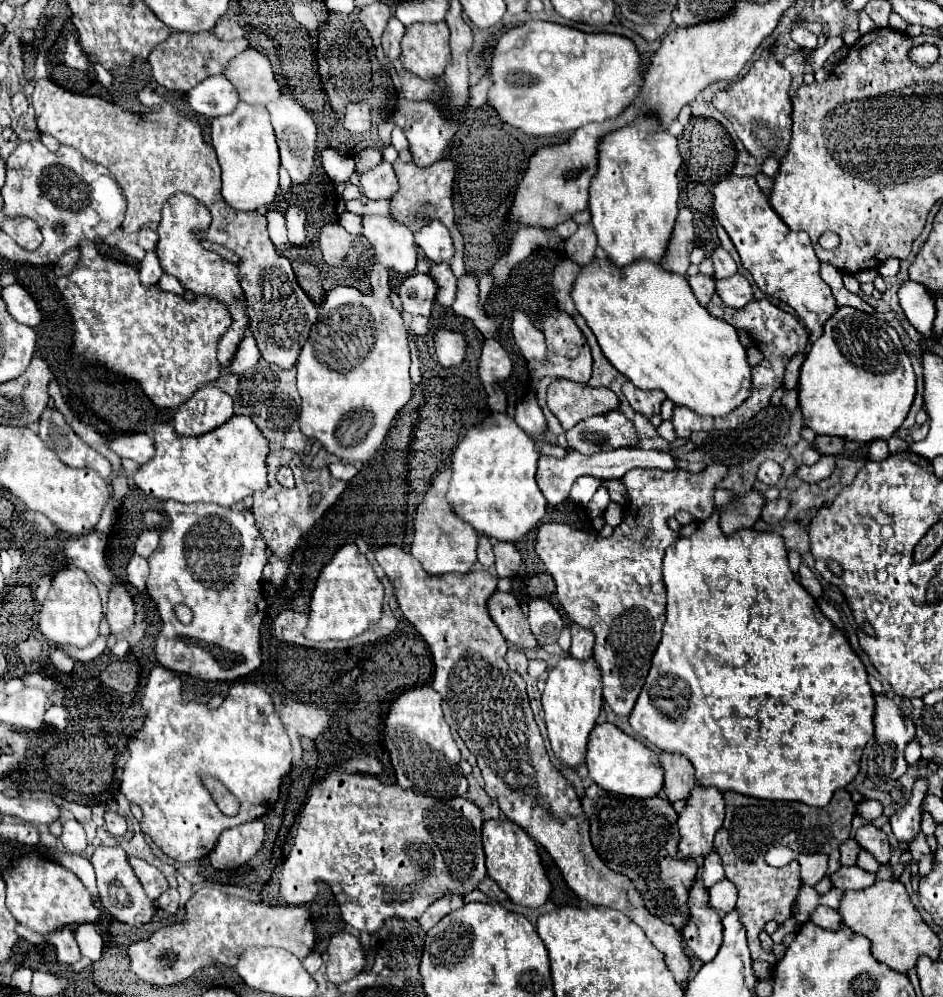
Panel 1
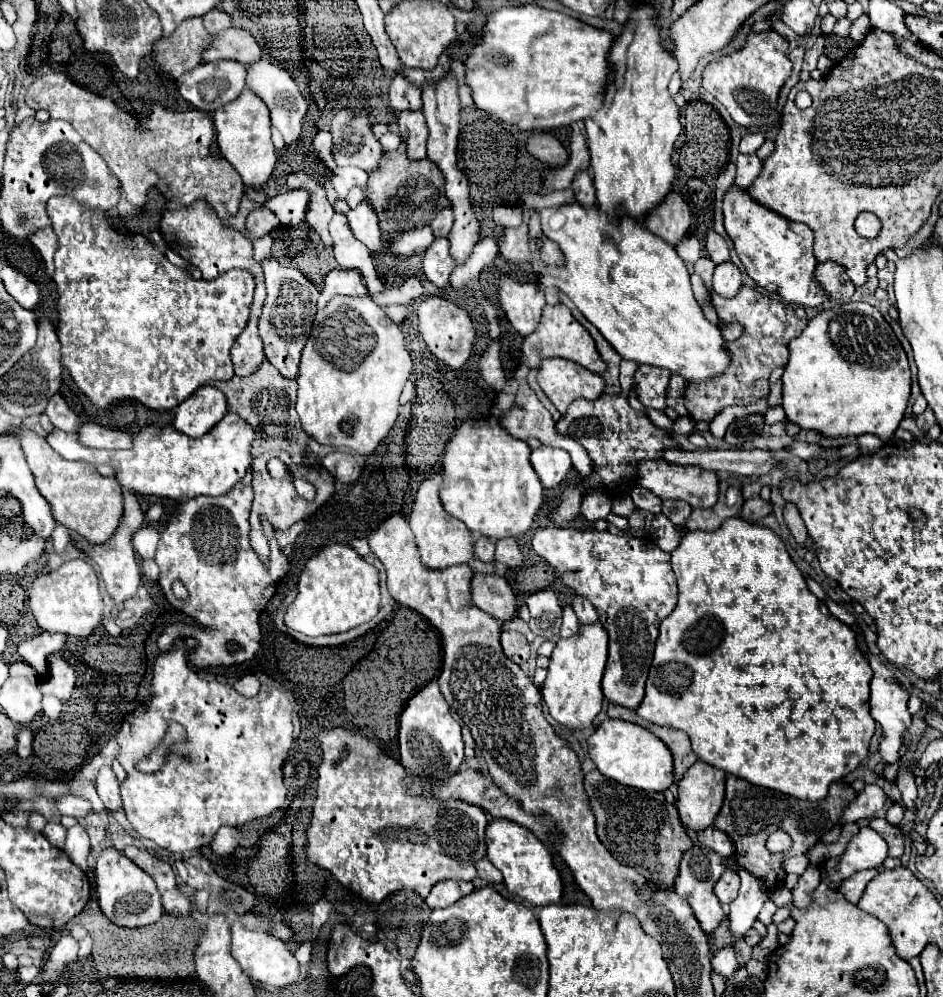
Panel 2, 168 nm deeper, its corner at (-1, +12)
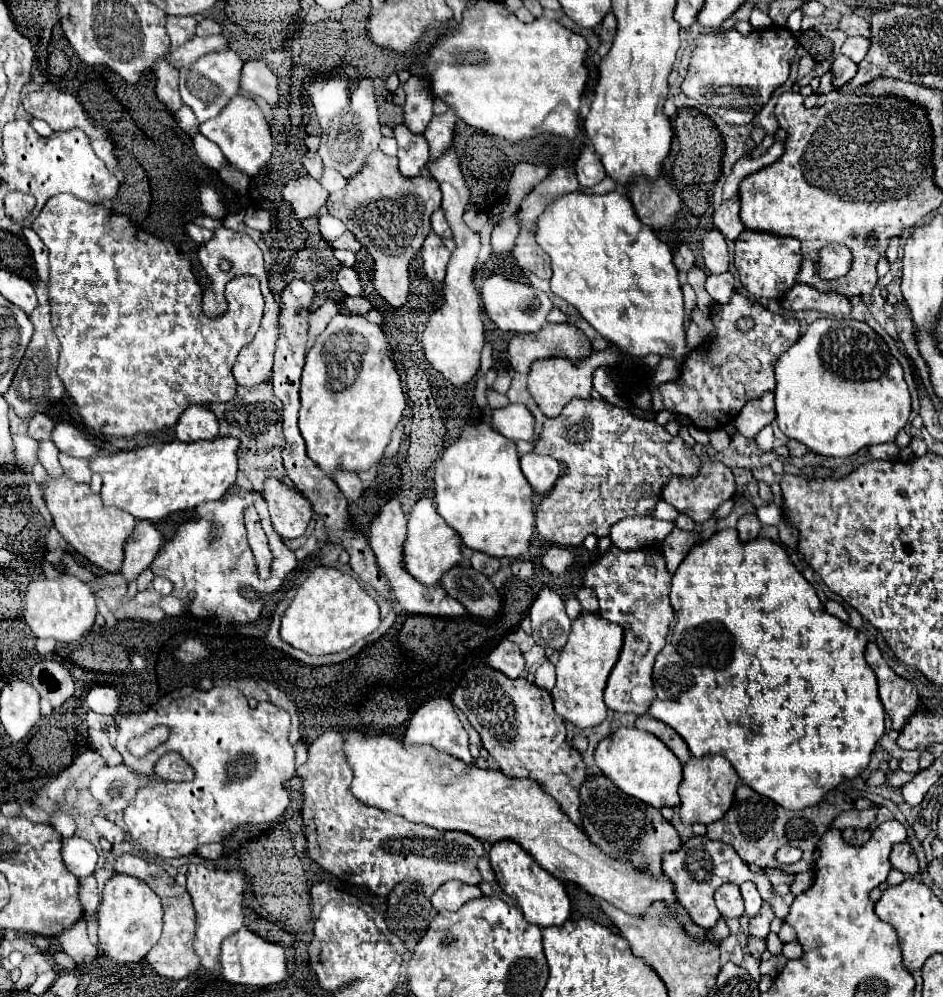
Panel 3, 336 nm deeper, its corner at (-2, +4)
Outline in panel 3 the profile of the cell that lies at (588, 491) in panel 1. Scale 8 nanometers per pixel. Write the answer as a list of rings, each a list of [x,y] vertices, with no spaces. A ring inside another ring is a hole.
[[[508,404],[506,408],[492,412],[492,426],[510,440],[532,442],[534,416],[524,404]]]

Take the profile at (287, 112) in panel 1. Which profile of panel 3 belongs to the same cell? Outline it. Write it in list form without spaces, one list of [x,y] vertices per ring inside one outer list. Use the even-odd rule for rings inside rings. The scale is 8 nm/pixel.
[[[250,60],[244,64],[240,86],[252,94],[262,96],[268,104],[278,102],[278,78],[260,60]]]

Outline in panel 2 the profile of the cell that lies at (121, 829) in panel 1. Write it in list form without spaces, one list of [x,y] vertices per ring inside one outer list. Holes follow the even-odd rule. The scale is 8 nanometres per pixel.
[[[103,766],[99,770],[99,776],[97,776],[97,794],[99,794],[99,798],[103,800],[103,804],[109,810],[121,808],[119,784],[117,784],[117,778],[115,778],[115,774],[113,774],[113,770],[109,766]]]

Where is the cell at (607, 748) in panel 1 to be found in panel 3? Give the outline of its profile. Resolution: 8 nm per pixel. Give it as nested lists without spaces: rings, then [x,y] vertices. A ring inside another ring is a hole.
[[[618,728],[608,738],[604,738],[596,752],[596,766],[628,796],[642,800],[648,806],[664,808],[678,806],[678,786],[682,782],[682,762],[674,752],[660,742],[654,734],[638,728]]]

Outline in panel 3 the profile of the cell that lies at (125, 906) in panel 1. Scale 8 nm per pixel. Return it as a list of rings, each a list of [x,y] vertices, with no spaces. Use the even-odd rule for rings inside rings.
[[[114,874],[102,892],[102,902],[98,908],[98,944],[102,956],[110,960],[112,966],[130,966],[148,954],[148,950],[158,942],[162,932],[162,906],[160,898],[134,876]]]

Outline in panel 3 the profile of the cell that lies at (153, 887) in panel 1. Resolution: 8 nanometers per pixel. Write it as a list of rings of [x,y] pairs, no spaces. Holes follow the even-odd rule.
[[[122,854],[116,862],[114,862],[114,870],[118,874],[130,874],[140,878],[142,882],[146,882],[156,896],[162,900],[162,910],[164,910],[164,932],[160,936],[160,940],[156,942],[156,946],[146,954],[146,962],[164,978],[172,978],[172,980],[180,980],[192,972],[198,970],[200,960],[192,948],[194,942],[194,932],[196,932],[196,912],[192,908],[192,900],[190,894],[186,892],[184,886],[180,886],[162,866],[146,862],[140,856],[132,856],[132,854]]]

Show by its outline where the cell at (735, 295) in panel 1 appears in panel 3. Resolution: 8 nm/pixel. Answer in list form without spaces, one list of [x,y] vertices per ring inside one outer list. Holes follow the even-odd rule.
[[[730,272],[724,274],[716,274],[716,276],[708,276],[706,284],[704,284],[706,292],[718,302],[718,304],[726,304],[730,300],[730,296],[734,294],[734,278]]]

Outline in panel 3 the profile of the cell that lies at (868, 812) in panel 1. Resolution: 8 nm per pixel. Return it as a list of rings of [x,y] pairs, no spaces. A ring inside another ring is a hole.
[[[872,806],[870,810],[848,810],[848,812],[842,812],[840,816],[836,816],[836,820],[832,822],[832,826],[844,830],[844,828],[870,828],[876,820],[876,814],[878,814],[878,808]]]

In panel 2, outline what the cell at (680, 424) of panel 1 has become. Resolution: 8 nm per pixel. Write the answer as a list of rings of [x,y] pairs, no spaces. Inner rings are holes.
[[[743,286],[739,290],[739,296],[731,300],[713,294],[711,304],[717,310],[719,318],[723,318],[725,322],[739,322],[745,328],[745,334],[739,340],[727,344],[733,356],[733,364],[723,376],[717,376],[715,380],[703,384],[691,382],[685,388],[685,406],[689,410],[689,416],[693,420],[703,420],[703,422],[709,422],[715,414],[719,414],[727,406],[747,406],[767,396],[771,370],[787,364],[789,360],[787,342],[797,338],[809,322],[803,306],[773,300],[747,286]]]

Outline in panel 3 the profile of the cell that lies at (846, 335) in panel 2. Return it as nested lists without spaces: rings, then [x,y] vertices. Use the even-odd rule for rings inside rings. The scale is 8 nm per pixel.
[[[826,318],[826,320],[816,320],[814,324],[808,326],[806,334],[792,346],[788,348],[776,362],[776,420],[778,420],[778,426],[780,430],[788,436],[788,438],[794,438],[798,440],[800,444],[804,444],[810,452],[816,452],[816,454],[822,454],[822,456],[834,456],[834,458],[846,458],[846,456],[852,456],[856,454],[858,450],[866,448],[866,446],[872,446],[872,444],[884,444],[884,442],[894,442],[896,440],[896,434],[906,426],[908,422],[908,416],[910,416],[910,394],[908,394],[908,388],[906,388],[906,382],[904,382],[904,372],[902,372],[902,366],[898,364],[898,360],[890,354],[886,342],[864,322],[858,322],[858,320],[838,320],[838,318]]]

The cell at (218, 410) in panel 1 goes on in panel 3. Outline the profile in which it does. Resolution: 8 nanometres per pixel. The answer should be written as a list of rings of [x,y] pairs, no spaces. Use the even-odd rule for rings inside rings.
[[[188,406],[176,422],[176,436],[182,442],[218,438],[218,420],[206,406]]]

